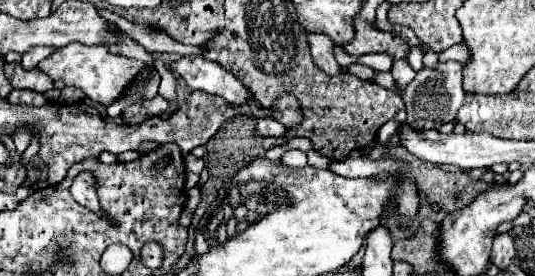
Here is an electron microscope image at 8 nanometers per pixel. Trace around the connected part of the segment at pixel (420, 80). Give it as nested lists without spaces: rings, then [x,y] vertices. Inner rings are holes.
[[[445,61],[437,63],[437,67],[433,69],[423,67],[421,71],[417,71],[415,79],[401,93],[407,109],[407,123],[411,123],[411,127],[415,127],[417,131],[427,131],[457,119],[457,111],[465,103],[465,91],[461,87],[461,69],[461,63]]]

